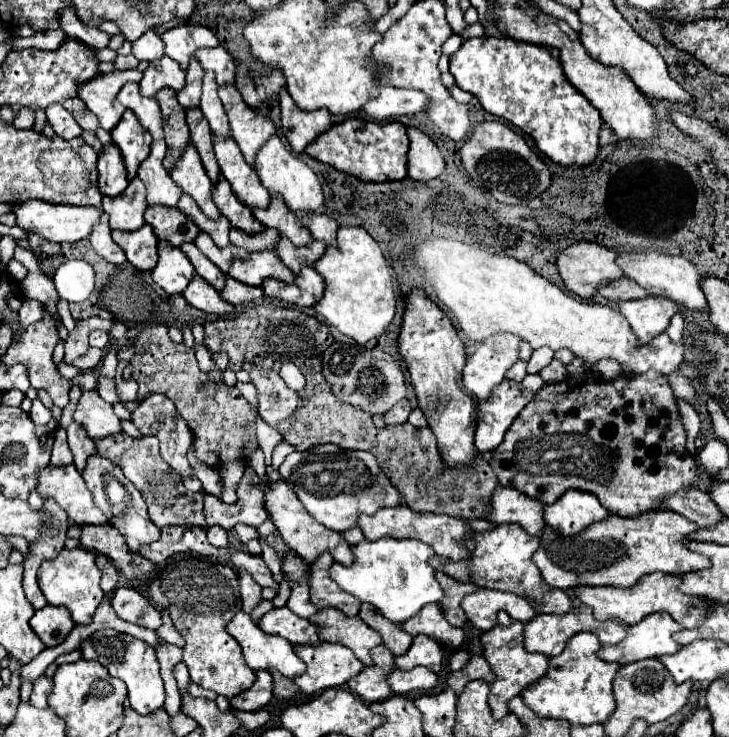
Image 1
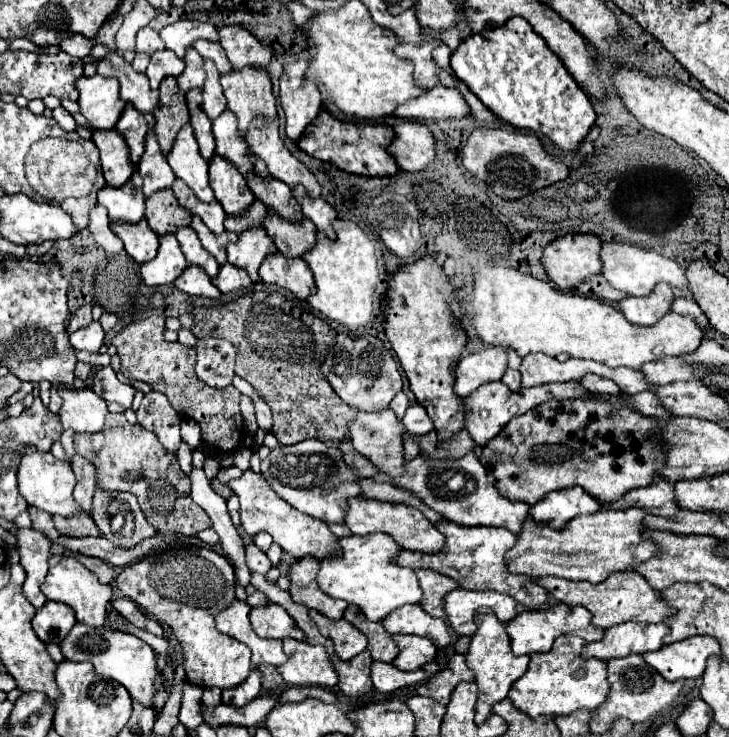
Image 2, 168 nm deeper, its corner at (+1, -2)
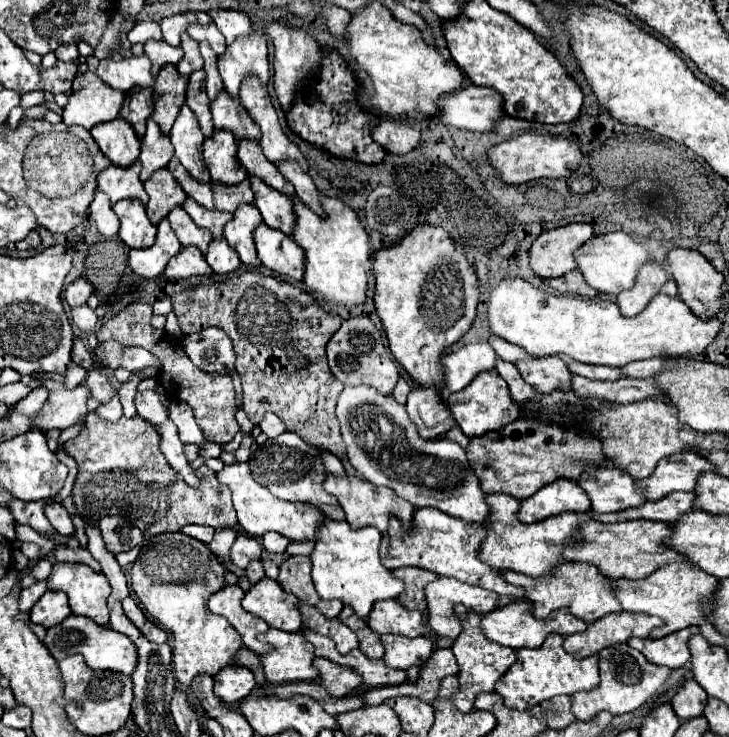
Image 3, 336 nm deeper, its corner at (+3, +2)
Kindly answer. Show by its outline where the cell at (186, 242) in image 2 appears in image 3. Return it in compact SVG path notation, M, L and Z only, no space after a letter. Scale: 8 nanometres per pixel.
M182 206L170 210L168 220L170 220L182 246L198 246L202 252L208 250L208 244L212 240L210 232L206 232L206 228L198 228L194 224L194 220L190 220L190 216L186 214L186 210Z

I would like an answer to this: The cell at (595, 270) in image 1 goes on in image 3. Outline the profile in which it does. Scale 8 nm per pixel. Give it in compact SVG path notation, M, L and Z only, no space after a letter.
M568 224L540 234L528 250L532 270L542 278L558 278L574 270L574 248L580 248L590 238L590 224Z

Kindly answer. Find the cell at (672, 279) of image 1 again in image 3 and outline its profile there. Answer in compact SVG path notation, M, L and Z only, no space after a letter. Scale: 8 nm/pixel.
M612 232L612 234L602 234L602 236L590 238L586 244L582 244L574 252L574 258L576 258L578 270L582 272L582 276L590 284L590 288L594 286L594 290L604 292L604 294L620 294L622 290L632 288L640 266L644 262L652 262L646 248L642 244L634 242L624 232Z

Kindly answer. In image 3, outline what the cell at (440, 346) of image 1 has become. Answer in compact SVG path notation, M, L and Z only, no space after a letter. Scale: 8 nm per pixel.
M418 224L396 246L372 254L376 276L374 304L388 334L390 350L420 386L442 388L440 358L472 326L480 298L474 266L456 250L444 228Z

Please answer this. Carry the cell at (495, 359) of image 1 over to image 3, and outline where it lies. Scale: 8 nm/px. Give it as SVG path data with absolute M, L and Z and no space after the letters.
M488 342L468 344L458 348L456 352L448 352L442 356L444 368L444 386L448 392L458 392L466 388L478 372L494 370L496 354Z

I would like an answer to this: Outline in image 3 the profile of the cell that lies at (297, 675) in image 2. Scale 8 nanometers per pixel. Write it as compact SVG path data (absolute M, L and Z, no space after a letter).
M270 628L262 636L262 642L272 644L274 650L260 656L266 682L264 686L278 686L288 682L310 682L318 678L314 668L314 646L302 636L302 632L280 632Z

